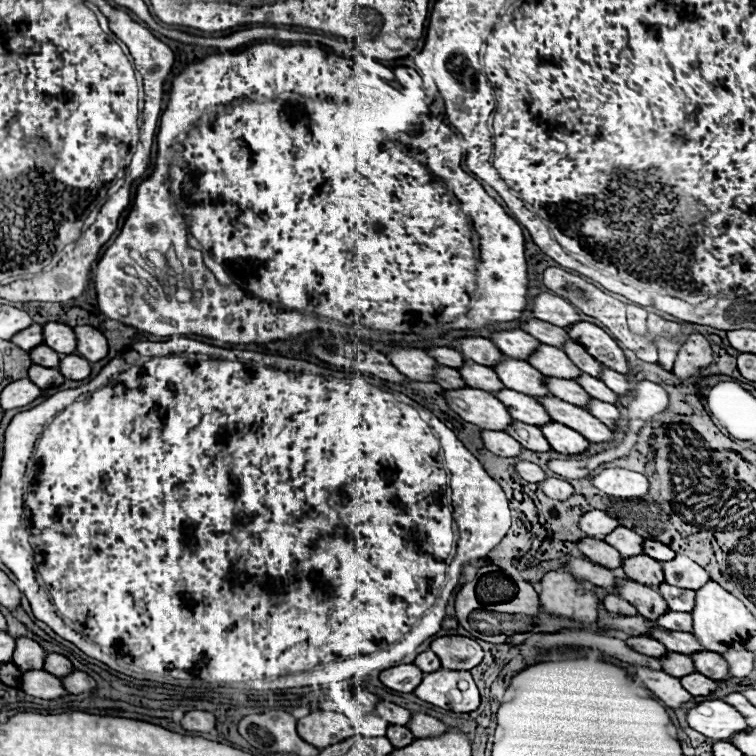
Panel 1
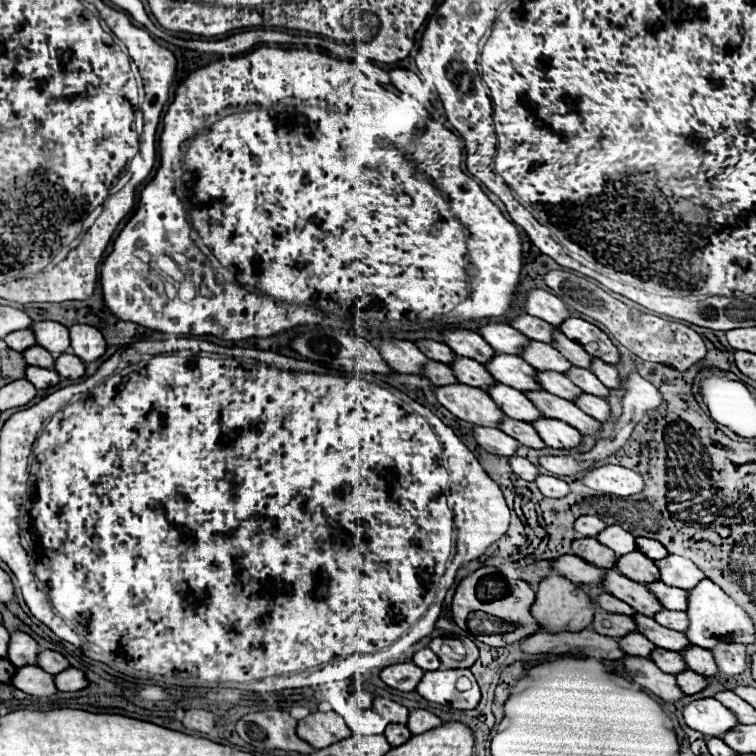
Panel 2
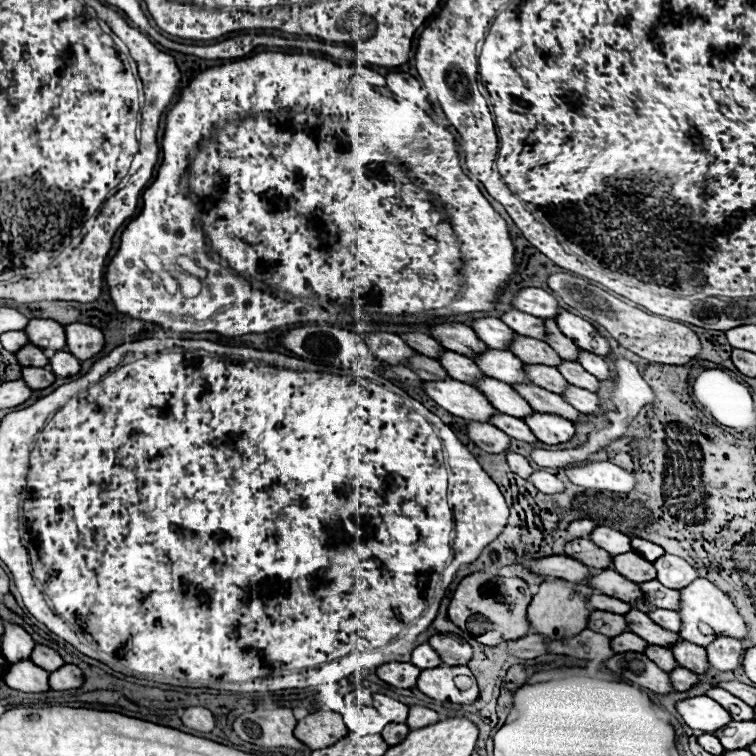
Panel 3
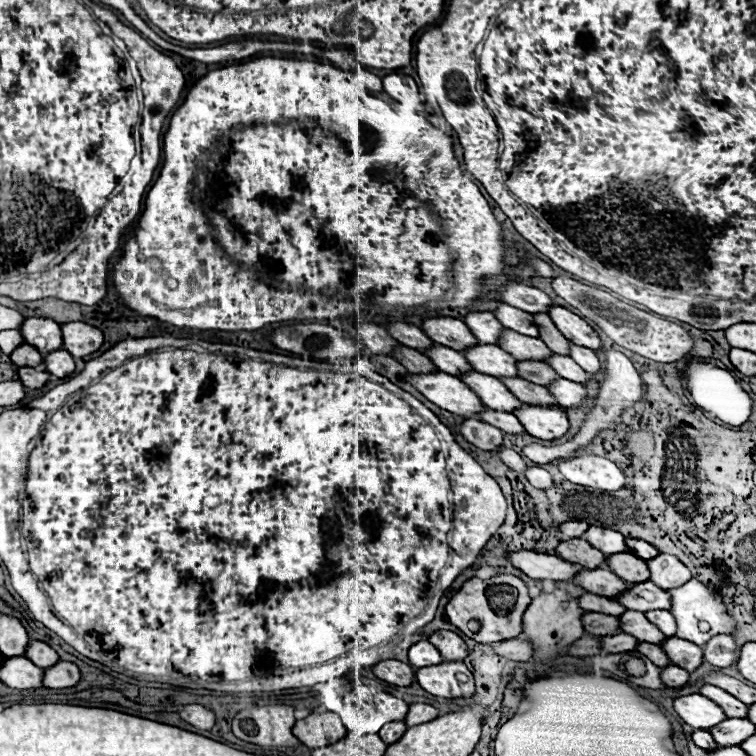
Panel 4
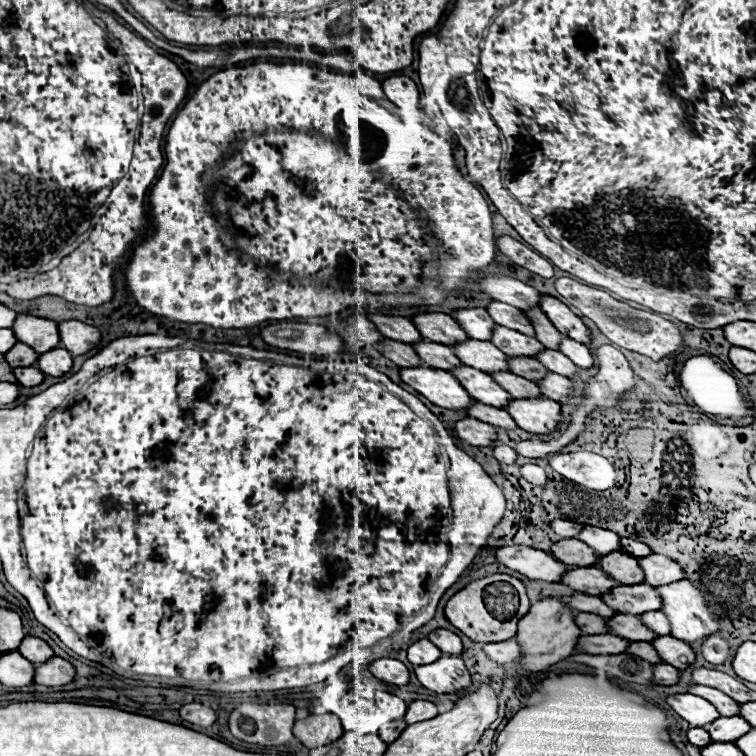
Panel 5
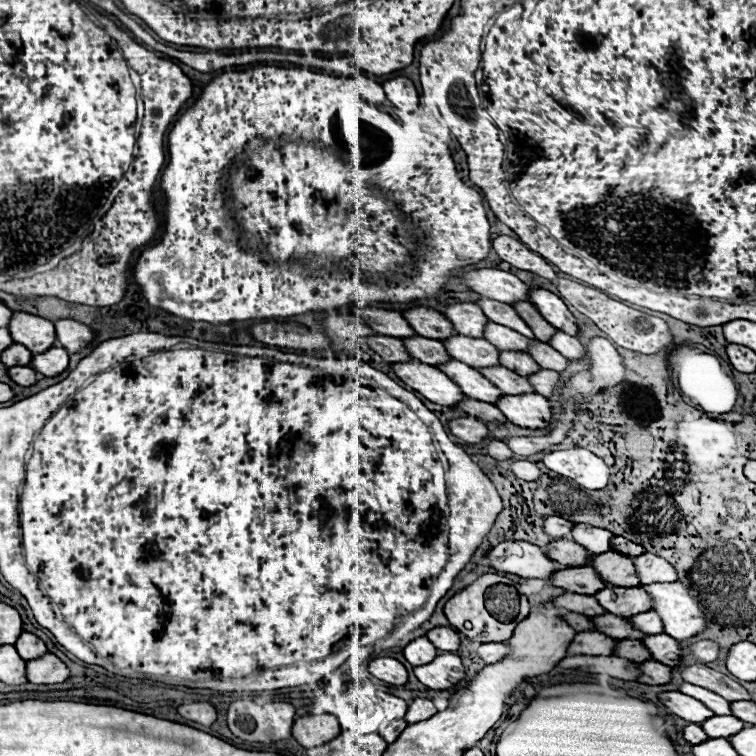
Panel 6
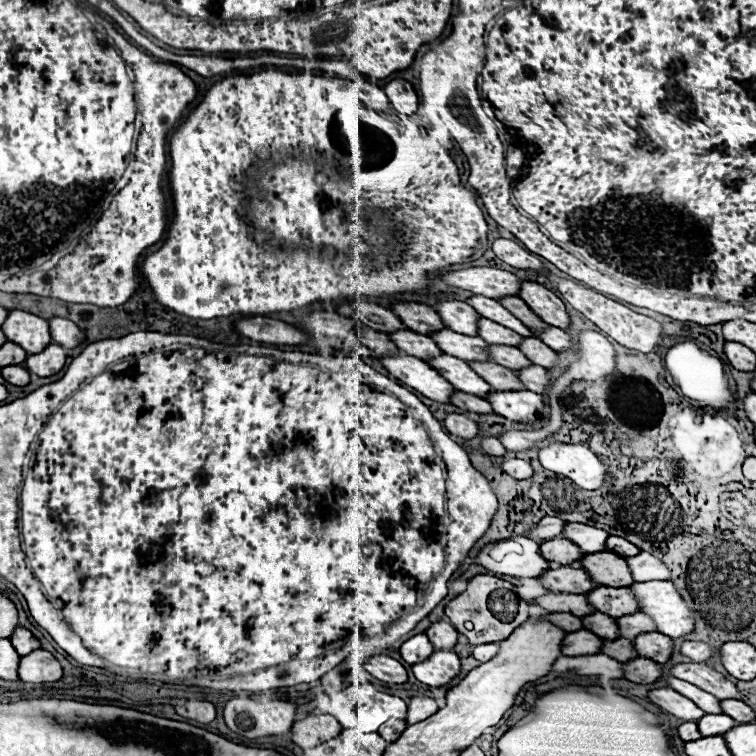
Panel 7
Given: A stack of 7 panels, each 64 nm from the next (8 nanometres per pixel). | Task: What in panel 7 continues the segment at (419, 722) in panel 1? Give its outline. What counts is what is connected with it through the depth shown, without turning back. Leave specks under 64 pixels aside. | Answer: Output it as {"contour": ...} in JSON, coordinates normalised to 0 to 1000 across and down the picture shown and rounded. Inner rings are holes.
{"contour":[[[545,923],[542,931],[540,931],[540,947],[537,947],[537,955],[540,958],[550,958],[550,955],[558,955],[563,950],[569,950],[571,944],[579,942],[579,934],[571,923]]]}

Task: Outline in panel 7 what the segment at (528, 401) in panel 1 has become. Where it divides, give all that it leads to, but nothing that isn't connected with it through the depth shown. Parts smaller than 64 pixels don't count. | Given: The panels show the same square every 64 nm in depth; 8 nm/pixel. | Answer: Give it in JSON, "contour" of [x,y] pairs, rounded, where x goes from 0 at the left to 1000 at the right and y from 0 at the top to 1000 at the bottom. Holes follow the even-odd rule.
{"contour":[[[585,468],[582,474],[574,474],[566,481],[577,487],[593,505],[598,505],[598,511],[603,511],[603,516],[608,519],[616,519],[632,526],[643,526],[648,519],[653,519],[653,513],[646,511],[646,505],[640,505],[614,476]]]}

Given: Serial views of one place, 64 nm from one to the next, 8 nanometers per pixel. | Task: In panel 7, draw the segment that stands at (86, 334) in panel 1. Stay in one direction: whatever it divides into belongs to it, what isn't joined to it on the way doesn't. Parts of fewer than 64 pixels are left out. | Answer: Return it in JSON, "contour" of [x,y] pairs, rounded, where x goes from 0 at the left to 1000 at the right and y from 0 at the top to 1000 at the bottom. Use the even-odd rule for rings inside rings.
{"contour":[[[69,421],[66,442],[69,442],[69,452],[74,452],[90,463],[106,458],[114,450],[114,439],[108,434],[103,434],[98,426],[90,426],[87,421]]]}

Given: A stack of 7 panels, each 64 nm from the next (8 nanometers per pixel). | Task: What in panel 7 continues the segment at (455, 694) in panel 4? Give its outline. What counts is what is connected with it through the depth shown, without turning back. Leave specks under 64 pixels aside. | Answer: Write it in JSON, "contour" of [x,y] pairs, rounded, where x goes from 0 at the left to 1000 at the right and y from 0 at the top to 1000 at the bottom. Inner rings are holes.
{"contour":[[[577,860],[566,873],[548,878],[545,889],[556,902],[582,910],[608,892],[608,870],[598,860]]]}

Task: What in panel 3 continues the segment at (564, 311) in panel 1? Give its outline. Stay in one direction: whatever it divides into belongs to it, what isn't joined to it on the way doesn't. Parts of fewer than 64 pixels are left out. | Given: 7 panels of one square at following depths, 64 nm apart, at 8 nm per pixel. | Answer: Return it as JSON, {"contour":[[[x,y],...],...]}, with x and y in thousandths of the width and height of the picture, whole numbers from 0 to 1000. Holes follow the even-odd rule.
{"contour":[[[690,381],[680,392],[677,402],[685,410],[717,423],[733,423],[743,413],[743,407],[738,405],[738,397],[717,381]]]}

